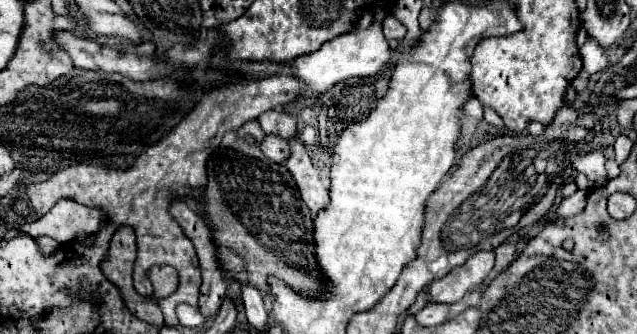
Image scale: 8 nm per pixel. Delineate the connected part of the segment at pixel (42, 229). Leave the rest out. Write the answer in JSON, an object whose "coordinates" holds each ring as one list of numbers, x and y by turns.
{"coordinates":[[64,197,46,215,42,215,32,223,25,223,18,229,34,239,44,235,52,237,62,245,82,233,88,233,88,235,94,233,100,227,100,221,102,221,102,211,84,207,74,199]]}

